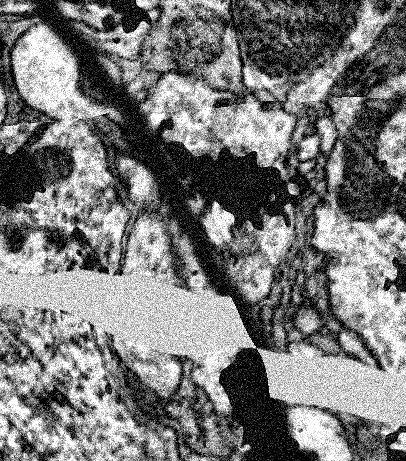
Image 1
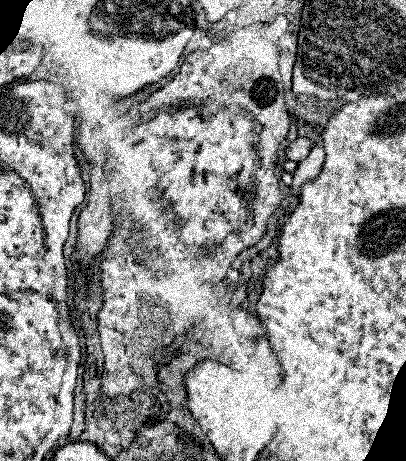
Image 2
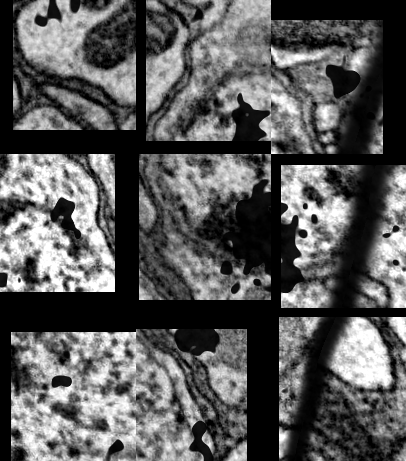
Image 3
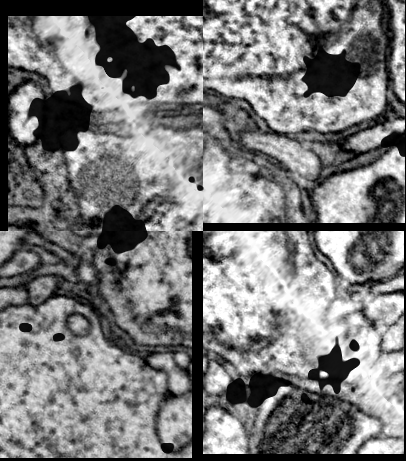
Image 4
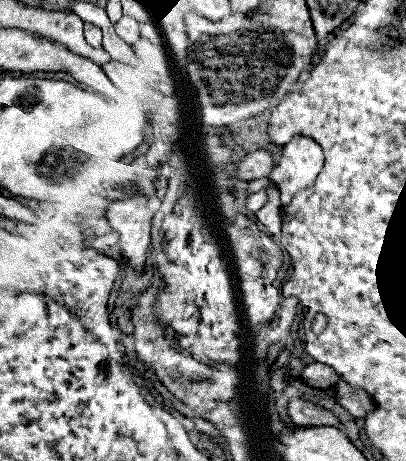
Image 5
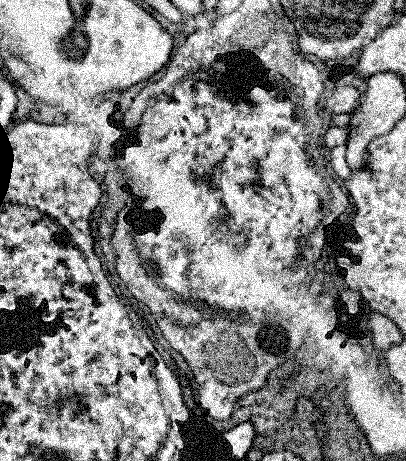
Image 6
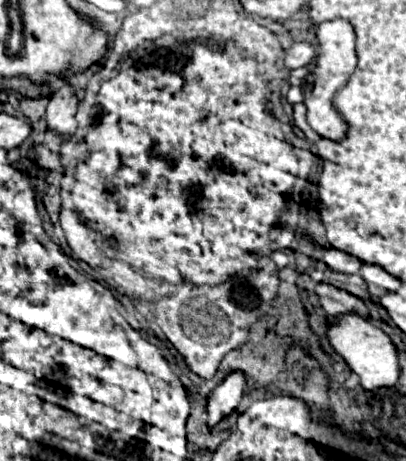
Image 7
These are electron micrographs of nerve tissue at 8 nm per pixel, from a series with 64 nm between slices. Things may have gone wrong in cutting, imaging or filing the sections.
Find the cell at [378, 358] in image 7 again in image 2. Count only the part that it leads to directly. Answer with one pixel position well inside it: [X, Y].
[233, 411]

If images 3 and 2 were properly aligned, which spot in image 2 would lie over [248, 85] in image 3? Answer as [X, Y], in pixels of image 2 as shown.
[218, 106]

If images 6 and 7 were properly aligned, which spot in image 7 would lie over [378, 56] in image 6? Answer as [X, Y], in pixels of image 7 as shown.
[318, 10]

